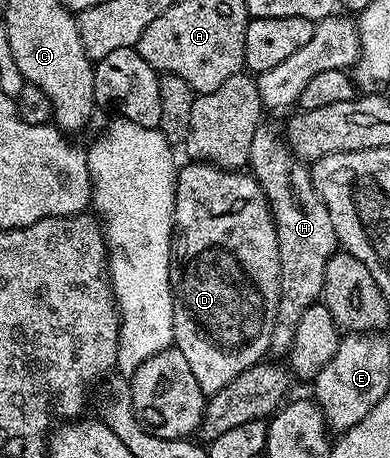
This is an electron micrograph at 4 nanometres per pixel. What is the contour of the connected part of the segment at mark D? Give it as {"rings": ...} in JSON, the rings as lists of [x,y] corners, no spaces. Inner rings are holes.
{"rings":[[[186,162],[186,165],[183,163],[179,167],[178,181],[174,191],[174,235],[172,237],[170,286],[174,290],[174,344],[179,352],[184,354],[193,377],[199,383],[200,390],[206,394],[224,390],[224,386],[228,386],[228,382],[232,382],[232,378],[236,378],[236,374],[244,374],[244,370],[259,363],[269,353],[270,339],[280,302],[280,246],[266,196],[249,171],[218,168],[215,164],[201,162]]]}

